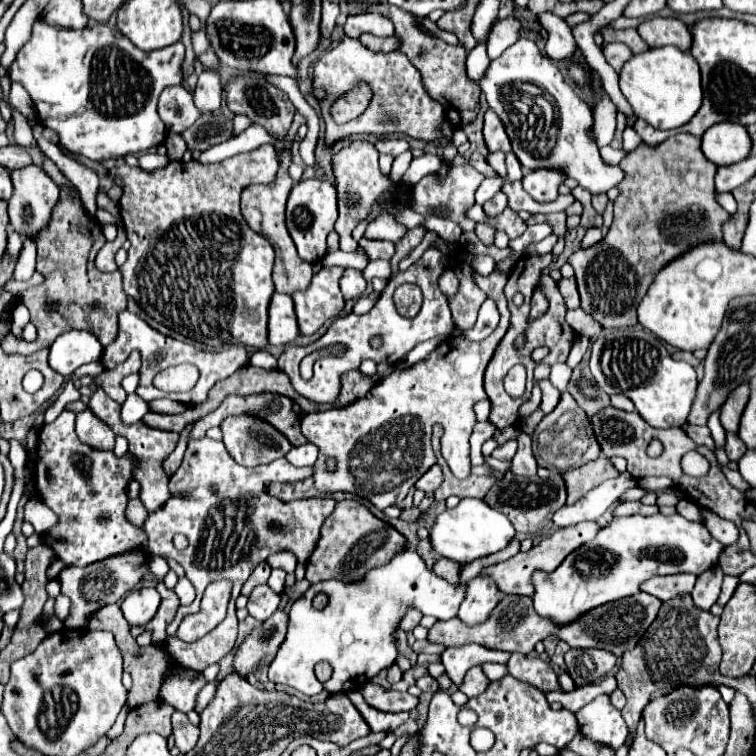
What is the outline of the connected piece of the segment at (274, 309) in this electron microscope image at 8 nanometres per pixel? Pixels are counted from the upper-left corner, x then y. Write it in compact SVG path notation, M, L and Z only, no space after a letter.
M275 292L269 302L267 340L275 346L285 346L299 336L297 318L293 316L293 300L289 294Z

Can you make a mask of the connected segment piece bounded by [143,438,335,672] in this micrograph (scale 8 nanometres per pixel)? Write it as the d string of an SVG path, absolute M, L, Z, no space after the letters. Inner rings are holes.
M191 440L187 444L187 452L181 468L169 480L171 498L155 512L145 518L145 532L149 536L149 550L157 556L169 556L179 562L185 570L185 576L195 586L195 602L191 606L179 606L173 622L167 626L167 652L185 668L205 670L207 666L219 662L227 652L233 650L233 636L237 636L237 616L235 616L235 598L241 592L243 582L251 576L255 566L267 556L291 550L299 562L307 562L317 540L319 528L323 520L333 512L333 498L307 498L281 502L279 498L267 492L267 484L273 482L297 482L305 480L313 474L313 468L297 468L289 464L285 458L279 458L261 468L245 468L235 464L229 456L223 442L217 440ZM261 470L261 472L259 472ZM177 492L189 494L189 498L175 498ZM273 524L277 524L273 528ZM183 532L189 538L187 550L177 550L173 546L173 536ZM213 580L231 580L233 594L229 602L229 610L225 620L207 636L197 642L183 642L173 638L181 618L187 612L193 612L193 607L199 607L203 590Z

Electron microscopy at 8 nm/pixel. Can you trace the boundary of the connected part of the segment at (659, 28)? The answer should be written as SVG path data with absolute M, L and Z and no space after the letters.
M651 18L639 24L637 28L639 36L649 44L649 48L659 48L673 44L679 50L689 50L691 48L691 32L689 28L677 20L677 18Z

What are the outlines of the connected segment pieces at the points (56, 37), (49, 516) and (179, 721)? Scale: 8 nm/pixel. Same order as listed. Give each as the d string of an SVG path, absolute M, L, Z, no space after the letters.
M37 20L29 44L21 48L9 68L9 78L25 86L33 98L33 106L41 120L39 124L55 130L61 146L69 154L103 162L109 158L123 158L127 154L145 152L157 144L163 144L165 124L157 114L157 100L167 86L183 82L183 56L185 48L181 42L171 44L161 52L145 54L137 50L129 38L121 36L117 30L111 30L105 24L95 24L93 28L83 30L63 30Z
M29 500L25 506L25 522L31 522L37 534L47 534L59 522L59 518L55 512L45 508L45 504L37 500Z
M175 711L171 717L172 734L175 738L175 746L185 754L189 752L199 738L199 728L193 728L193 724L187 720L187 715Z

